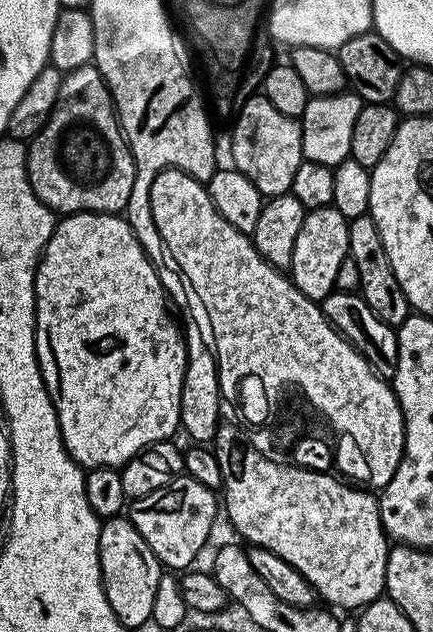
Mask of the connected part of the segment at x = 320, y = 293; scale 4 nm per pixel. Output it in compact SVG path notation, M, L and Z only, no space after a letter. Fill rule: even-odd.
M323 206L305 213L298 240L294 240L294 260L290 277L293 286L297 286L313 302L323 303L327 294L336 290L338 268L350 257L348 252L349 219L342 216L335 206Z

